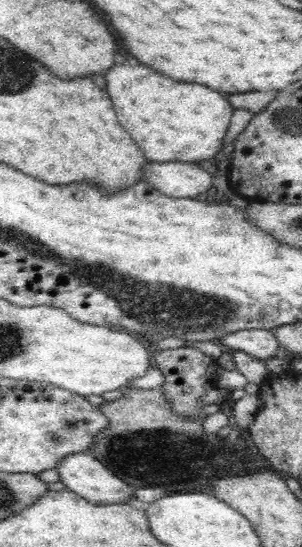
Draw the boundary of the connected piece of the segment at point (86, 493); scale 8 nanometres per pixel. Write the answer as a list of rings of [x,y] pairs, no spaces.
[[[88,452],[60,459],[55,466],[59,481],[65,484],[66,489],[92,504],[120,504],[134,499],[134,486],[120,480],[98,460]]]

